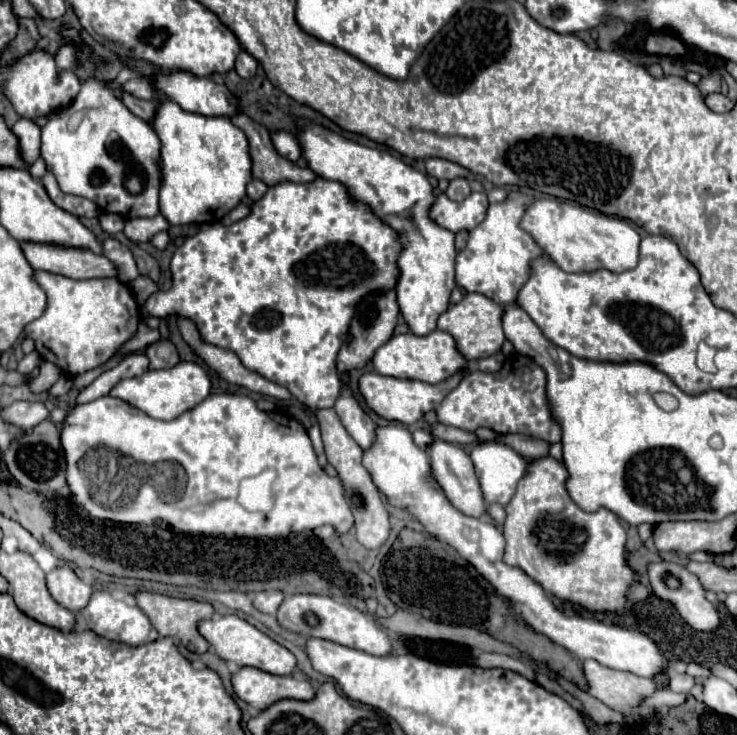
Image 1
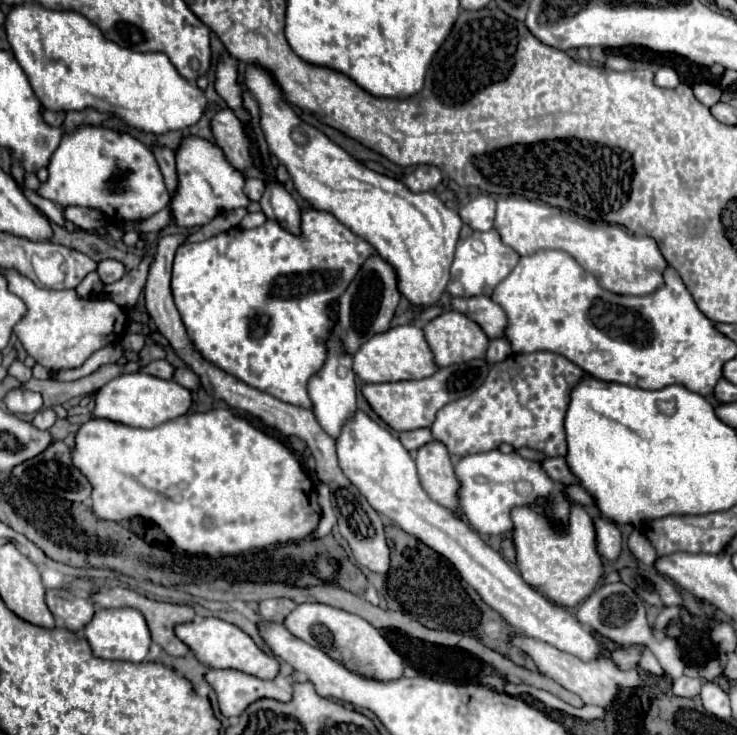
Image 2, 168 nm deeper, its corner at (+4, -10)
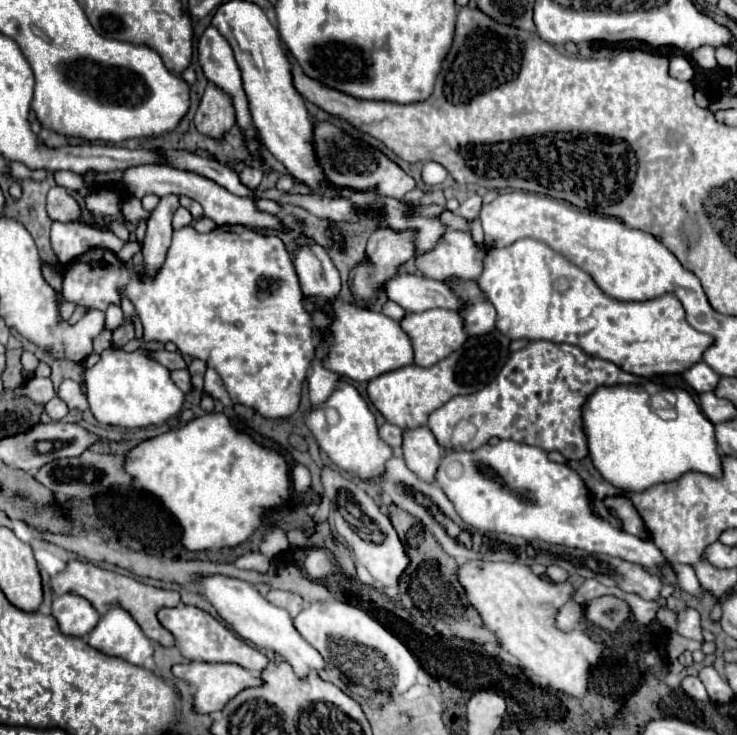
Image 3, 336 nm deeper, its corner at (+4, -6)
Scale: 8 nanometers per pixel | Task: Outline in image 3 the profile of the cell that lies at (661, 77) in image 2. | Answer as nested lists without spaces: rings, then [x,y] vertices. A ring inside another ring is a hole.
[[[675,56],[671,58],[671,76],[677,80],[691,80],[693,78],[693,66],[685,56]]]

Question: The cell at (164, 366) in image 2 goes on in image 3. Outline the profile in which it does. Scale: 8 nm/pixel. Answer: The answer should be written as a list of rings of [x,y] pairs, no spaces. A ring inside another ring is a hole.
[[[173,370],[171,372],[173,374],[173,382],[185,392],[185,394],[189,394],[189,392],[193,392],[193,384],[191,384],[191,376],[189,376],[189,372],[187,370]]]

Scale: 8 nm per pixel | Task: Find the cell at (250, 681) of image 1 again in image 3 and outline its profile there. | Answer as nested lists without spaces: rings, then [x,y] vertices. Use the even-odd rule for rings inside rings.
[[[187,662],[187,664],[175,664],[171,672],[187,682],[195,692],[193,692],[193,710],[197,714],[213,714],[219,712],[235,694],[249,686],[259,686],[261,678],[257,672],[245,670],[237,664],[209,664],[209,662]]]

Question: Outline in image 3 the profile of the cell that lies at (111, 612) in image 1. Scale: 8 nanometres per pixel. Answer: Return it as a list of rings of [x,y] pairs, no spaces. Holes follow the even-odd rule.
[[[111,608],[87,636],[87,642],[95,650],[123,658],[135,666],[143,666],[143,662],[153,656],[151,640],[143,636],[141,628],[123,608]]]

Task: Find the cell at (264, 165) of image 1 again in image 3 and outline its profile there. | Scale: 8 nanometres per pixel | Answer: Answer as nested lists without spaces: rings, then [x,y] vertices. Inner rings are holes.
[[[209,82],[193,122],[199,134],[219,138],[221,132],[227,132],[235,124],[235,108],[231,96]]]

